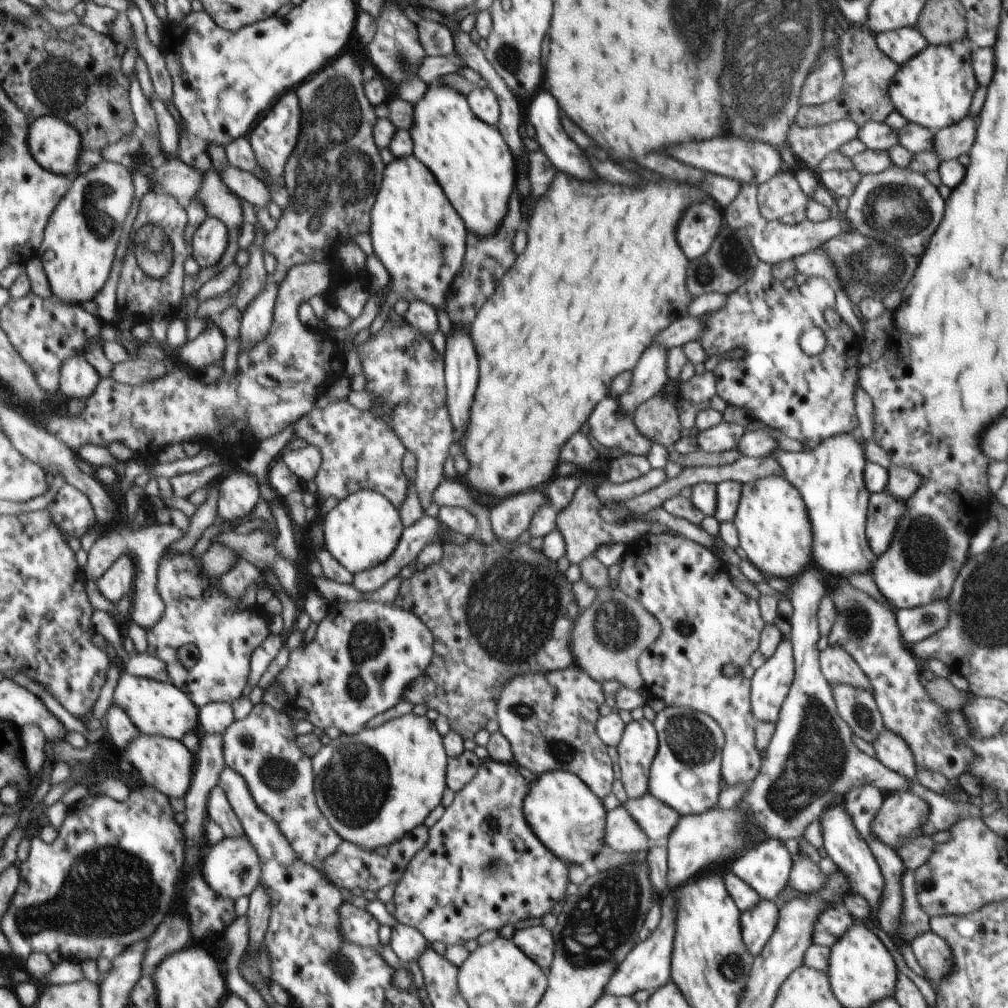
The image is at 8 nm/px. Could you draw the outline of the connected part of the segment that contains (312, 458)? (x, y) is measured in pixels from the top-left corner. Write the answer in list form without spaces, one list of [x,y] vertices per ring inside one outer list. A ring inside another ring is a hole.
[[[306,445],[301,449],[286,449],[280,459],[303,483],[315,480],[322,462],[320,451],[314,445]]]

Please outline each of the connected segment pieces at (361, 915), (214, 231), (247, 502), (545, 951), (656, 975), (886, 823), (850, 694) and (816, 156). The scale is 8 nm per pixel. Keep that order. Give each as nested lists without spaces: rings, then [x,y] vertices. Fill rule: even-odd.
[[[345,903],[339,908],[341,916],[339,931],[343,938],[343,943],[354,943],[355,945],[380,949],[379,922],[368,912]]]
[[[207,216],[193,234],[191,246],[191,254],[201,268],[214,268],[226,252],[228,228],[220,219]]]
[[[246,470],[234,472],[219,484],[218,521],[236,520],[254,514],[262,506],[263,482]]]
[[[540,921],[516,926],[512,942],[519,946],[530,960],[539,964],[545,972],[548,971],[554,958],[555,942],[551,931]]]
[[[668,894],[662,902],[661,919],[656,930],[643,941],[640,941],[617,966],[617,970],[610,977],[605,992],[611,995],[626,995],[632,997],[638,990],[648,990],[649,994],[664,986],[671,980],[671,956],[675,935],[675,917],[677,916],[677,900],[675,894]]]
[[[909,790],[889,793],[871,824],[873,835],[895,851],[921,834],[930,807]]]
[[[831,685],[837,713],[848,723],[856,737],[873,743],[885,729],[882,713],[870,691],[854,688],[850,685]]]
[[[844,119],[822,126],[800,126],[791,123],[787,142],[801,166],[817,172],[818,165],[830,152],[840,150],[842,144],[858,138],[860,126]]]

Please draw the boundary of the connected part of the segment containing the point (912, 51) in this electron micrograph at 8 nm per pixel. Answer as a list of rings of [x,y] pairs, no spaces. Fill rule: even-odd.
[[[902,27],[875,34],[878,48],[892,61],[905,65],[913,56],[922,52],[929,42],[917,27]]]

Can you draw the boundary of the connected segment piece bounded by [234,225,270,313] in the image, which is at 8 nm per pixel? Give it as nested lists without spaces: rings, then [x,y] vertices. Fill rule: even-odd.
[[[260,225],[255,226],[256,239],[247,250],[250,251],[250,260],[248,264],[241,269],[242,287],[238,296],[234,298],[234,304],[243,313],[250,303],[266,288],[267,280],[270,275],[264,269],[263,242],[265,237],[262,236]]]

